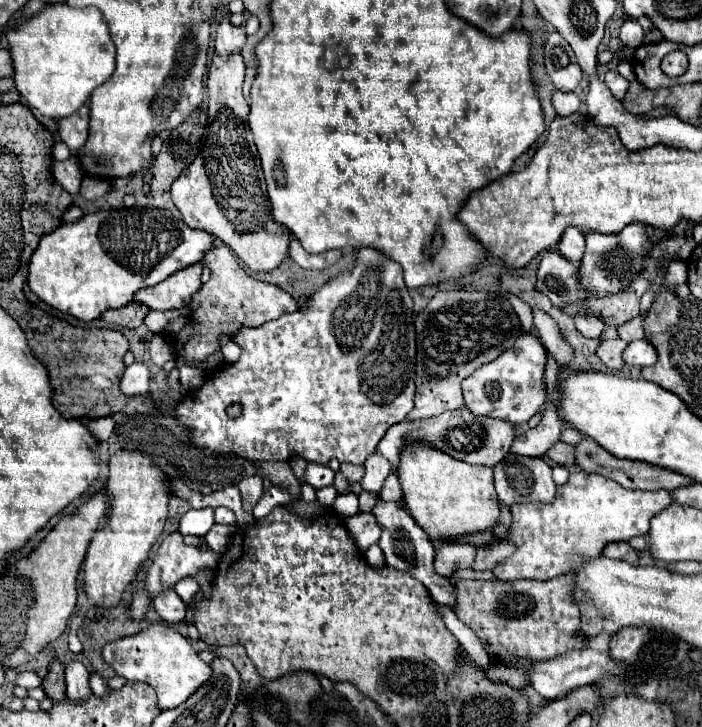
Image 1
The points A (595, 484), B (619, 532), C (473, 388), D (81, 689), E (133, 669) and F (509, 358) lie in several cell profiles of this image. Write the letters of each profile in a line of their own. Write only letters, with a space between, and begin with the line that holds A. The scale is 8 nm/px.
A B
C F
D
E

